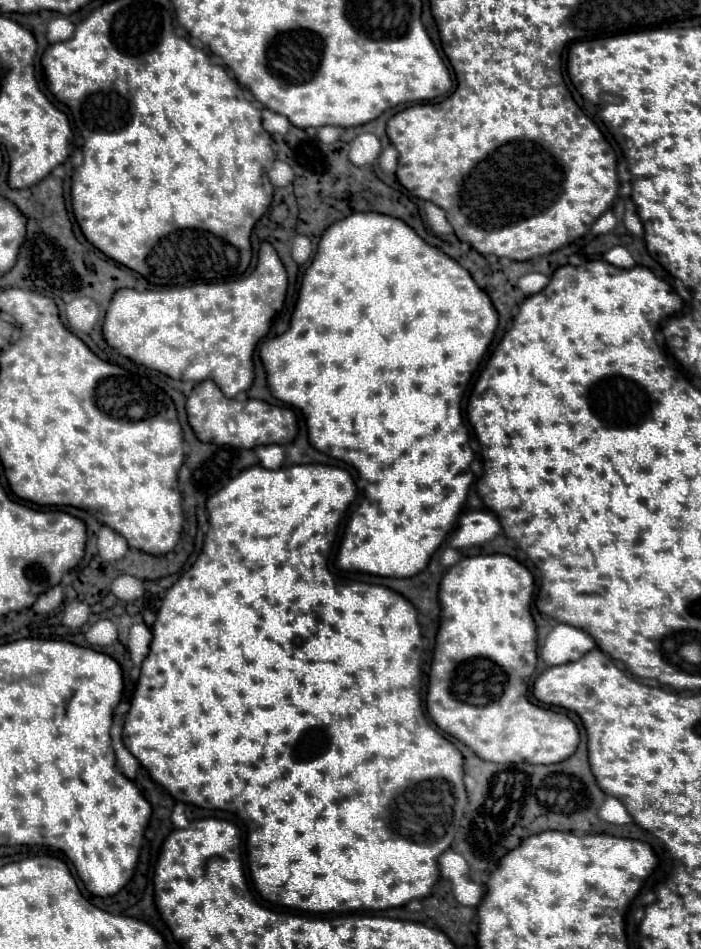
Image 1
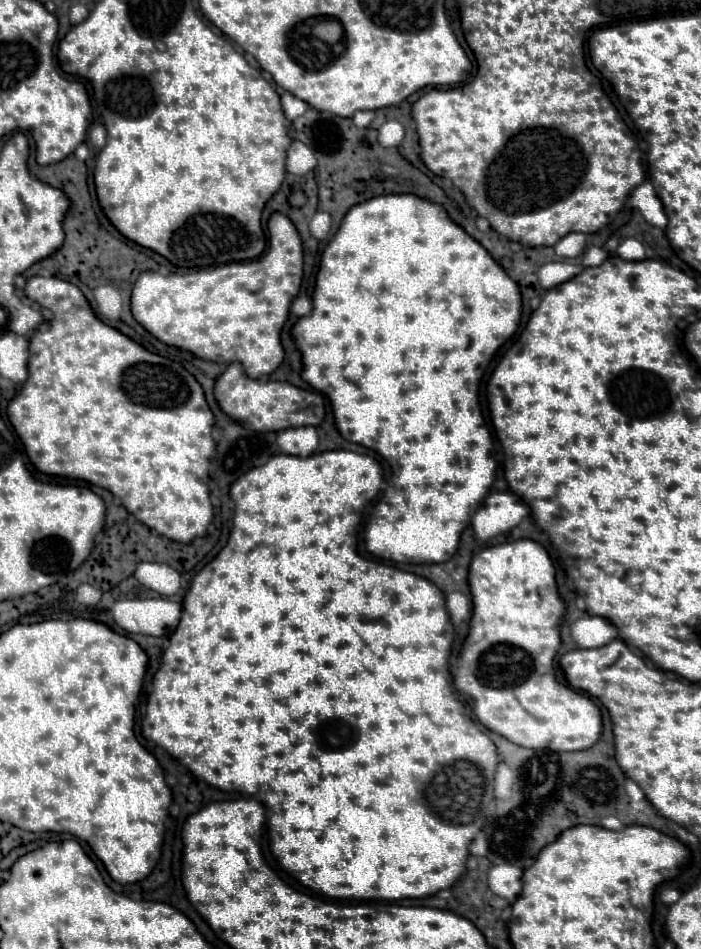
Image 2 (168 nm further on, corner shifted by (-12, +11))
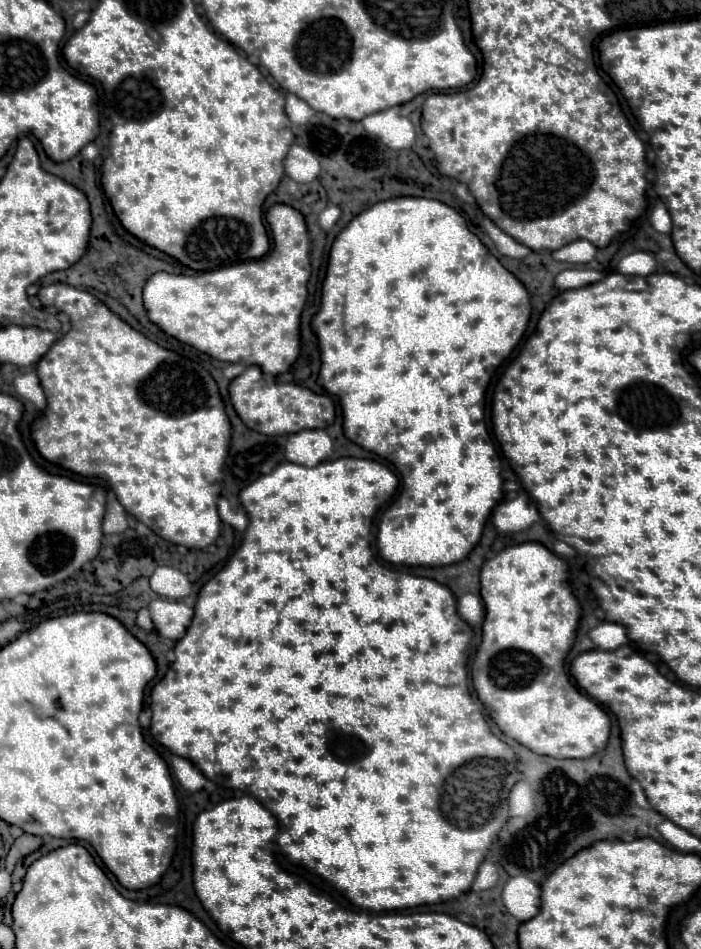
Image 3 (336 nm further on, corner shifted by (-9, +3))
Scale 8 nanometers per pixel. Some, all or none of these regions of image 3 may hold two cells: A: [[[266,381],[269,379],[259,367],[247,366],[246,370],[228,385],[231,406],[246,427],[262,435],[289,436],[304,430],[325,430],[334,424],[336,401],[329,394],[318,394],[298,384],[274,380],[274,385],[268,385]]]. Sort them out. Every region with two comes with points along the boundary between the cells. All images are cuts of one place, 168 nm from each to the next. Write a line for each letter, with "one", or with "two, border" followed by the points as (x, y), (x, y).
A: one

